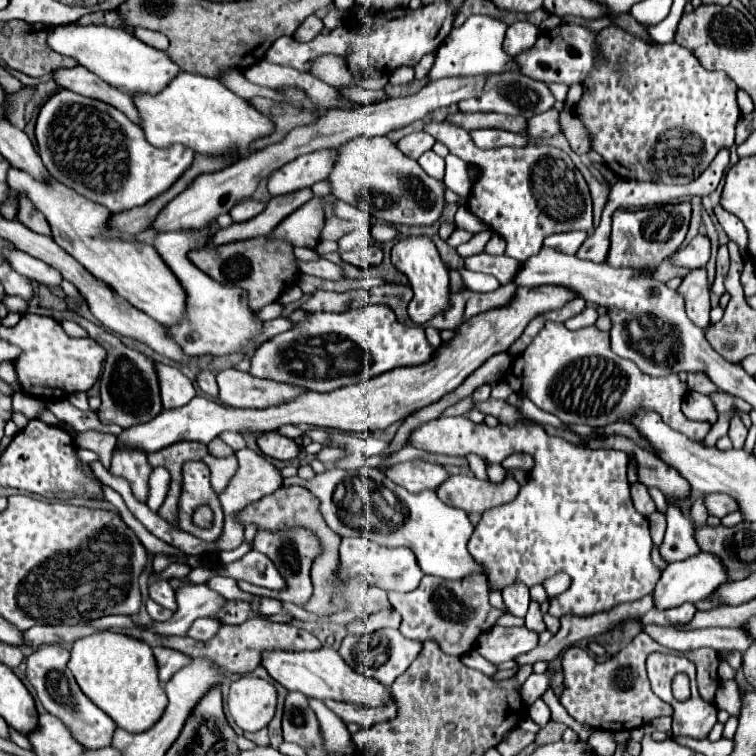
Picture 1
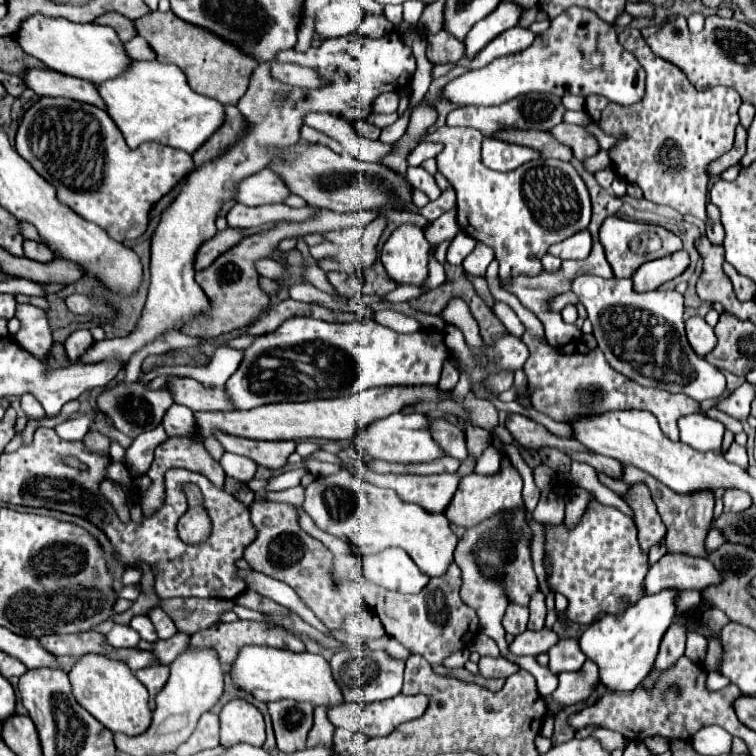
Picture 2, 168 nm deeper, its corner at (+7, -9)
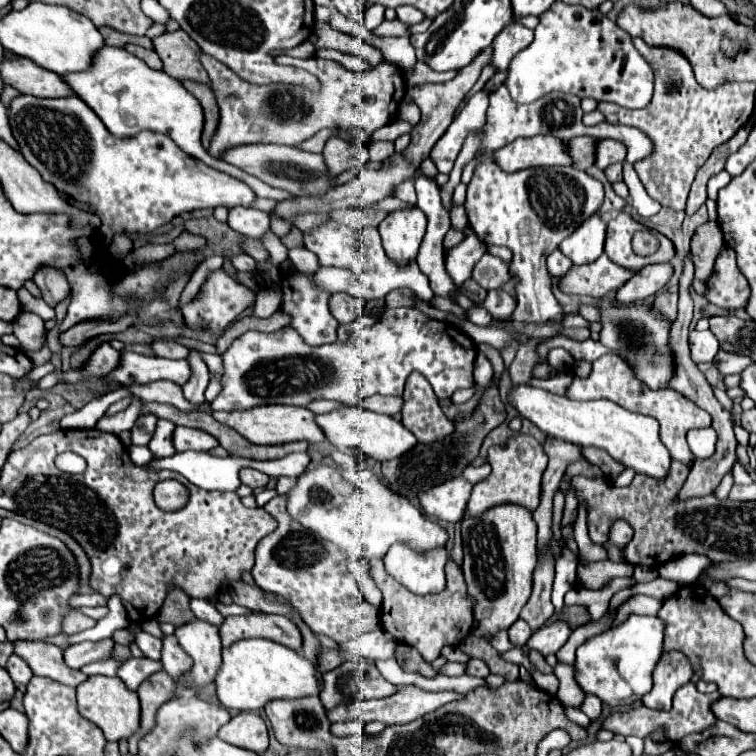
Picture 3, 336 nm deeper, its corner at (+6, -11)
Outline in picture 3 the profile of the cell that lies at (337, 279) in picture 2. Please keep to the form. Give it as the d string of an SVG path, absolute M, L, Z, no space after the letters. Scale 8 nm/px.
M333 293L329 297L331 315L339 323L351 323L353 319L357 319L363 313L363 305L365 303L359 297L353 297L349 293Z

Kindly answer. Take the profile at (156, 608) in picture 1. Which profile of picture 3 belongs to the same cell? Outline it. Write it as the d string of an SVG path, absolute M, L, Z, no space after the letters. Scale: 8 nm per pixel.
M129 623L129 627L135 633L135 643L143 651L143 655L147 655L149 659L159 659L161 657L161 639L143 631L141 625L137 625L137 623Z

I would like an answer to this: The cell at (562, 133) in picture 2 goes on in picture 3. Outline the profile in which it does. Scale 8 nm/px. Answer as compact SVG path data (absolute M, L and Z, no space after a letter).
M597 139L595 141L595 167L605 169L611 163L619 163L625 159L625 145L613 139Z

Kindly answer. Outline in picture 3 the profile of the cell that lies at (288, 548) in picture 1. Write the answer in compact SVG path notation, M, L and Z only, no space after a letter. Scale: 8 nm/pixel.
M277 495L277 497L273 497L269 503L265 503L265 507L263 507L277 523L279 523L279 527L273 531L273 533L269 533L267 537L263 537L261 541L259 541L259 545L257 545L257 549L255 549L255 565L253 565L253 569L251 569L251 575L253 575L253 579L255 579L255 583L261 587L261 589L265 589L265 591L273 591L273 593L279 593L279 595L283 595L283 597L287 597L297 609L299 609L299 613L301 613L301 619L315 631L315 633L323 633L323 635L327 635L327 637L331 637L333 641L337 641L337 643L343 643L343 641L349 641L349 639L355 639L355 637L359 637L359 635L363 635L363 633L369 633L369 631L375 631L375 629L379 629L379 619L377 619L377 607L375 605L371 605L365 597L363 597L363 593L361 593L361 589L359 589L359 585L357 585L357 581L355 581L355 577L349 573L349 569L347 569L347 563L345 563L345 559L347 559L347 555L343 553L343 551L339 551L333 543L329 543L329 541L325 541L325 539L321 539L317 533L313 533L313 531L309 531L309 529L305 529L305 527L301 527L301 523L297 523L291 515L289 515L289 511L287 511L287 495Z

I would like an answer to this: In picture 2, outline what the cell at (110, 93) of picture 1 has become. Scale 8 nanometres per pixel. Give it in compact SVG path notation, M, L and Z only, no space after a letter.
M24 69L22 81L28 89L38 93L40 97L68 97L74 101L84 101L104 109L104 101L100 99L96 87L88 81L80 81L76 77L68 77L64 73L56 73L50 69Z

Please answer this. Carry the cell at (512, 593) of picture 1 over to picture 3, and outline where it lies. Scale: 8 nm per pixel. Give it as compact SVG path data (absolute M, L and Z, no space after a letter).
M517 619L517 621L509 627L509 639L511 639L511 643L513 643L515 647L525 645L527 639L529 639L529 635L531 635L531 629L529 629L529 625L527 625L523 619Z

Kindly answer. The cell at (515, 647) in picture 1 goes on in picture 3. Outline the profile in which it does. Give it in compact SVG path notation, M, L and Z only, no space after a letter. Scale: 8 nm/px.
M557 621L557 623L545 625L545 627L541 627L539 631L535 631L535 633L529 637L527 647L539 651L539 653L545 657L545 655L557 653L557 651L565 645L565 641L569 639L569 635L571 635L569 625L563 623L563 621Z

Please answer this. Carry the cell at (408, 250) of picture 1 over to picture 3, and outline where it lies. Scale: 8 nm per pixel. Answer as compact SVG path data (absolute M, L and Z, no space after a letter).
M417 207L405 211L393 211L379 225L383 249L397 265L409 265L415 261L421 241L425 237L427 219Z

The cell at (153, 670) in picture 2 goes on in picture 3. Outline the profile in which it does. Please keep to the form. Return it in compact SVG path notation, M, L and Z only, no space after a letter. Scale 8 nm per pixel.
M167 671L153 673L149 679L145 679L137 695L141 699L141 727L139 731L129 739L129 751L137 753L137 741L145 737L155 727L155 715L161 703L167 703L175 691L175 681L167 675Z

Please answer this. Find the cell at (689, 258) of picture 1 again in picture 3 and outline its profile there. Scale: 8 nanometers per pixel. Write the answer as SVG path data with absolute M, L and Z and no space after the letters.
M671 263L647 265L639 269L623 287L619 287L617 299L621 299L621 303L633 303L653 297L671 279L671 275L673 275Z

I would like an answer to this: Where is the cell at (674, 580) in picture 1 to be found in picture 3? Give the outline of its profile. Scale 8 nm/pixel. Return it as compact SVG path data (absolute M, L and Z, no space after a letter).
M629 615L609 631L587 639L577 649L575 681L587 693L597 695L609 707L629 707L653 687L653 669L663 655L665 621L657 615Z

